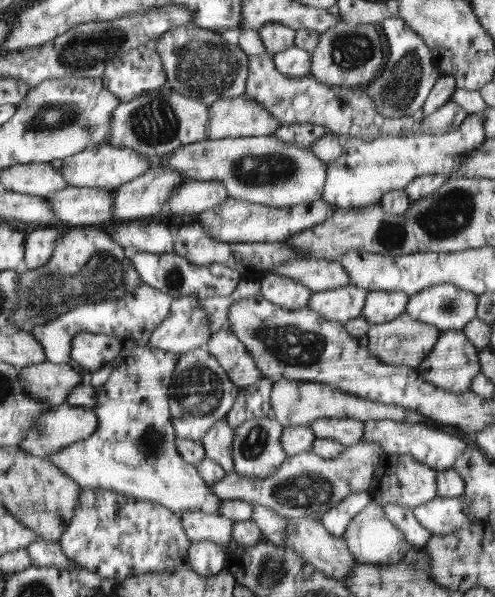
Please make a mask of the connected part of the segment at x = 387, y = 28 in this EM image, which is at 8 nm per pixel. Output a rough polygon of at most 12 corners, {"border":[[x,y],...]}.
{"border":[[401,16],[379,26],[391,53],[366,87],[385,118],[414,116],[439,72]]}

